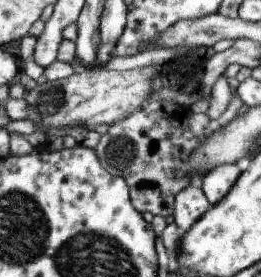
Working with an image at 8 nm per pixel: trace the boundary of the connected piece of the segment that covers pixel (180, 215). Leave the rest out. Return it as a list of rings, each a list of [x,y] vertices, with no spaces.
[[[194,185],[181,189],[173,199],[173,222],[184,232],[194,225],[211,205],[204,197],[203,191]]]

